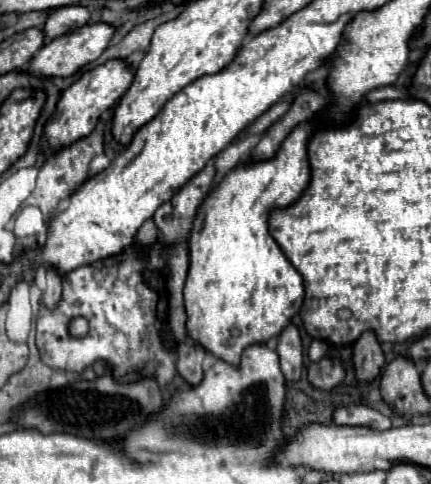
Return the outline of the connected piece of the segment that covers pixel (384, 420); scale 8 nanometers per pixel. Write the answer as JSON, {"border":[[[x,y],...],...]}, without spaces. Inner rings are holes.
{"border":[[[357,404],[357,406],[349,406],[349,408],[337,408],[333,412],[333,424],[339,426],[367,426],[367,428],[375,428],[375,430],[387,430],[391,428],[391,420],[387,416],[383,416],[381,412]]]}

